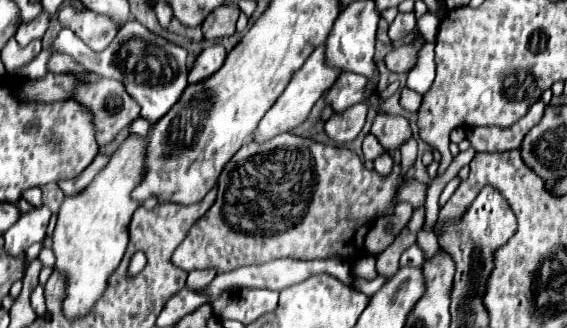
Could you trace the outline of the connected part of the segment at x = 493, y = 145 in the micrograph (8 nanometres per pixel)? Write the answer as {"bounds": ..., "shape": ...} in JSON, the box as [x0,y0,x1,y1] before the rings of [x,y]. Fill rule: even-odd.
{"bounds":[466,100,544,152],"shape":[[[538,100],[524,118],[520,118],[512,128],[466,128],[466,138],[470,140],[472,148],[478,152],[502,152],[520,148],[522,138],[526,132],[540,120],[544,112],[544,102]]]}

